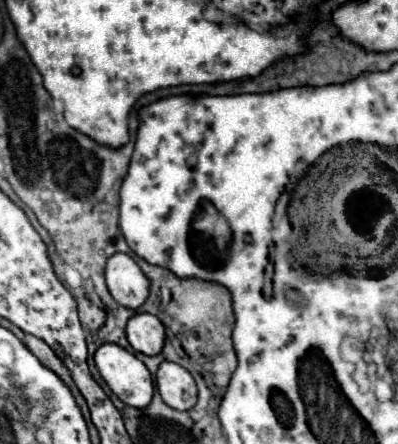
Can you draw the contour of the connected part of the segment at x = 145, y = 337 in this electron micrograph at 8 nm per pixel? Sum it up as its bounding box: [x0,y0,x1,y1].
[127,313,165,355]

